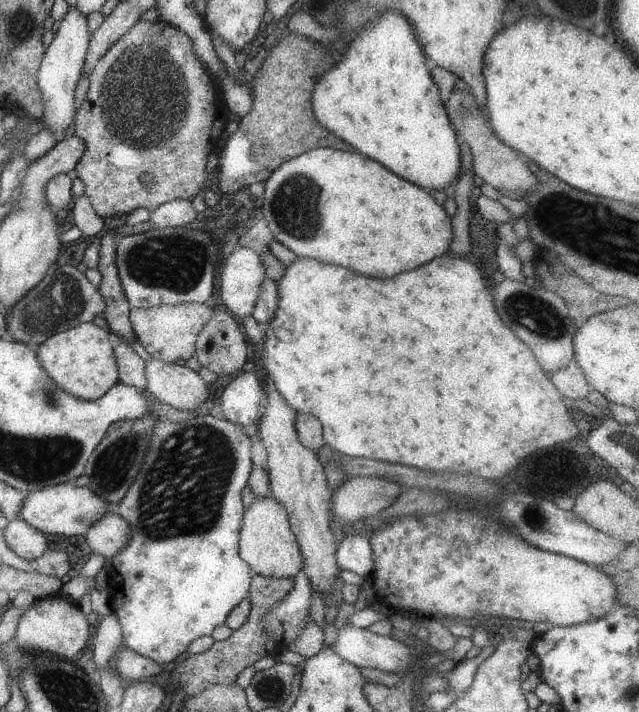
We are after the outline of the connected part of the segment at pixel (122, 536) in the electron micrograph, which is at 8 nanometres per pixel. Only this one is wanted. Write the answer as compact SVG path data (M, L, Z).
M110 509L101 515L96 522L93 522L87 531L83 534L83 539L92 553L99 554L105 560L112 558L123 546L126 546L127 540L130 538L130 527L127 522L120 518L113 509Z

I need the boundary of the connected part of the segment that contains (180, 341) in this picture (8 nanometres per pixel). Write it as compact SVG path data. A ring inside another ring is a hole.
M178 303L130 308L128 320L135 341L149 354L149 357L165 363L182 363L194 356L197 334L212 316L212 309L204 303Z

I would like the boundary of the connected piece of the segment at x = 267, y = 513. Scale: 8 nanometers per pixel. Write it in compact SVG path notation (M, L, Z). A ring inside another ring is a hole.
M256 497L244 508L238 531L238 556L248 565L250 573L265 577L288 578L293 577L302 568L302 559L298 543L291 533L288 517L284 507L273 497Z

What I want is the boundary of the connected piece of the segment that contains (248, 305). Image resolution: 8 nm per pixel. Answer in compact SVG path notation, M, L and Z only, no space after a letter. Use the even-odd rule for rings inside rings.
M240 244L218 270L222 305L239 321L250 315L260 296L261 282L266 278L260 256L246 244Z

